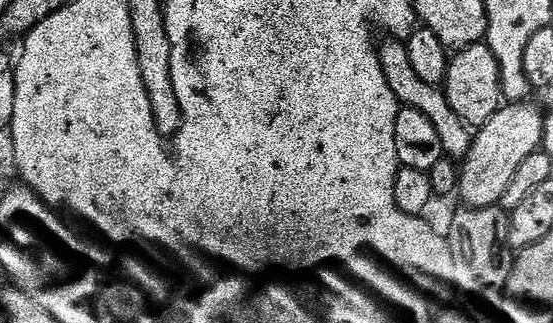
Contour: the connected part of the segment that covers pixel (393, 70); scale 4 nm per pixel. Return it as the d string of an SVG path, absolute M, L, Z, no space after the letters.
M401 39L388 40L377 45L377 54L379 63L383 67L383 76L387 79L387 87L391 87L398 106L423 111L423 115L427 115L427 119L431 119L436 133L439 134L439 143L443 143L445 156L463 159L473 142L470 126L466 125L463 119L459 119L459 115L455 115L455 111L451 111L451 103L447 103L447 95L442 86L432 85L424 79L419 79L417 72L411 68L411 58L407 56L405 41Z

